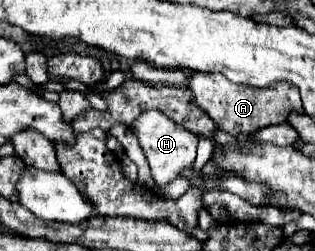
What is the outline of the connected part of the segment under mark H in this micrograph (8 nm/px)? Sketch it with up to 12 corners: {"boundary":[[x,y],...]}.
{"boundary":[[162,111],[132,131],[156,183],[194,163],[198,137]]}

